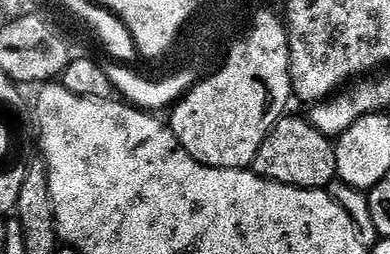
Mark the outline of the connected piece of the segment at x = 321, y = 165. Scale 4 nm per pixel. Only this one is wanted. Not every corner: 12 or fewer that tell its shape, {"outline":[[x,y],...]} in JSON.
{"outline":[[287,113],[256,153],[255,175],[306,191],[338,179],[335,144]]}

